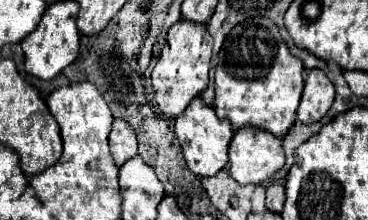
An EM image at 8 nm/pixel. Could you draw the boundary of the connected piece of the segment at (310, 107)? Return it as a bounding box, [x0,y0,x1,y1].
[298,69,334,123]

